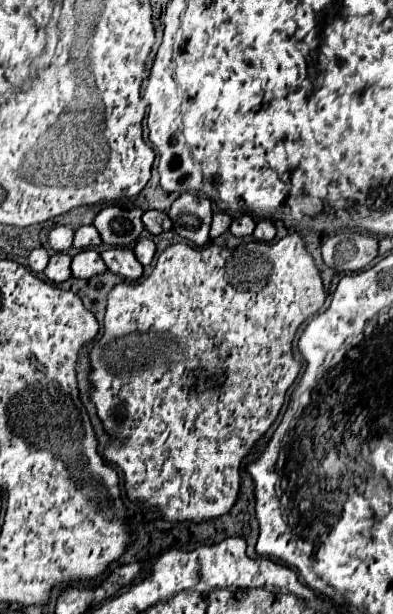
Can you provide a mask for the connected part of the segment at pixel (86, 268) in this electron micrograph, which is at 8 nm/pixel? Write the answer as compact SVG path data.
M86 249L86 251L80 251L76 257L72 257L72 267L70 269L72 269L72 277L90 279L98 273L104 273L106 265L104 265L98 251Z

